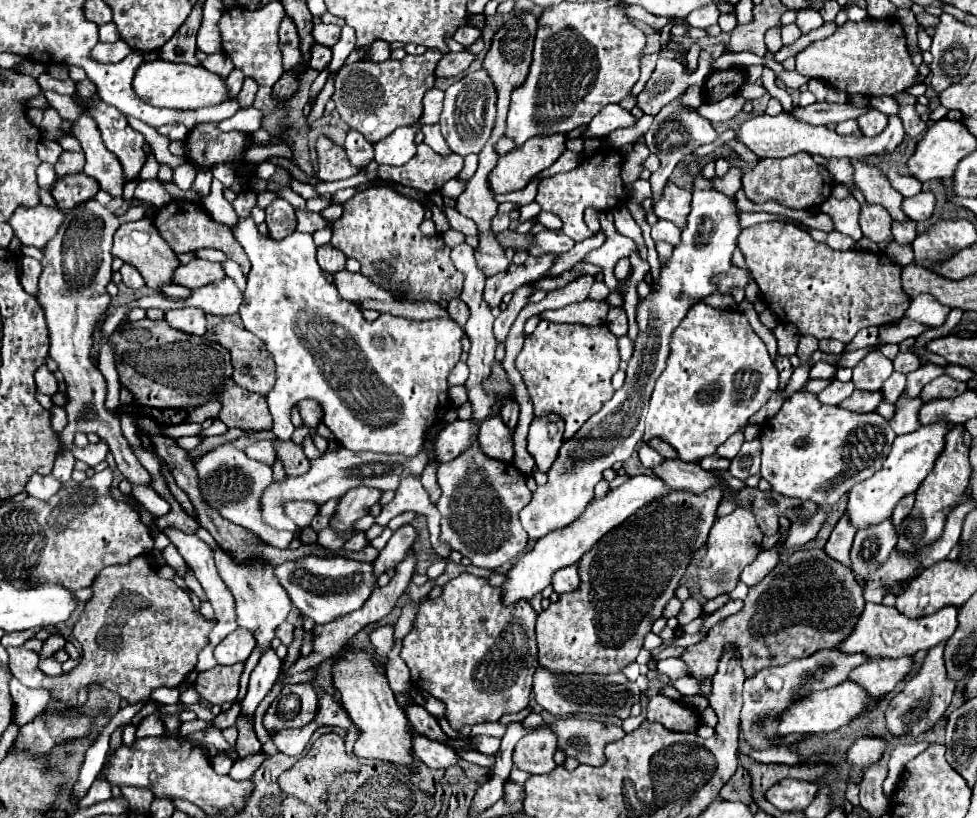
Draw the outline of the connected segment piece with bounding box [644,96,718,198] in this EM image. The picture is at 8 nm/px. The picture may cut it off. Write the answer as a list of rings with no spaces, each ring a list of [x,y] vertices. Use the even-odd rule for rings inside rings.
[[[678,96],[674,102],[666,104],[666,106],[660,110],[660,114],[654,116],[652,126],[650,126],[650,130],[646,132],[646,136],[644,136],[644,140],[646,140],[648,148],[650,148],[650,152],[654,152],[654,154],[660,158],[660,162],[662,162],[662,164],[660,164],[660,170],[650,176],[652,194],[654,194],[652,198],[658,198],[658,194],[662,194],[662,188],[664,188],[664,184],[668,182],[668,176],[672,174],[672,170],[676,168],[676,164],[678,164],[680,160],[688,158],[688,154],[692,154],[698,146],[708,144],[708,142],[714,142],[716,136],[718,136],[718,134],[716,134],[716,130],[712,128],[712,124],[710,124],[706,118],[702,118],[696,110],[690,110],[688,106],[684,106],[680,96]]]

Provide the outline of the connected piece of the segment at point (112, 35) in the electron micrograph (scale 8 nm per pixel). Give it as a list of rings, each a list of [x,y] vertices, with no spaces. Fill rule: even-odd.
[[[112,22],[100,26],[98,38],[100,38],[100,42],[116,42],[116,40],[118,40],[118,30],[116,30],[116,26],[114,26]]]

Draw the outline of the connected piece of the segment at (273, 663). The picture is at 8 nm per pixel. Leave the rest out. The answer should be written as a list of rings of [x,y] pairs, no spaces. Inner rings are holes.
[[[268,650],[266,654],[262,654],[258,666],[254,668],[252,676],[250,676],[250,686],[248,686],[248,694],[242,700],[242,716],[252,720],[258,704],[264,700],[264,696],[272,690],[278,674],[280,674],[280,666],[282,660],[276,656],[274,650]]]

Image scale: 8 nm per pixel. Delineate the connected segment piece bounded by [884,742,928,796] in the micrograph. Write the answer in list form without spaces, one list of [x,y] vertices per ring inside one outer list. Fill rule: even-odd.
[[[908,742],[908,744],[900,744],[900,746],[896,746],[896,748],[892,750],[890,762],[888,762],[890,774],[888,774],[886,782],[884,782],[884,794],[886,794],[886,796],[888,796],[888,794],[896,788],[896,784],[900,782],[900,776],[902,776],[904,766],[906,766],[914,756],[918,756],[926,746],[928,746],[928,742]]]

